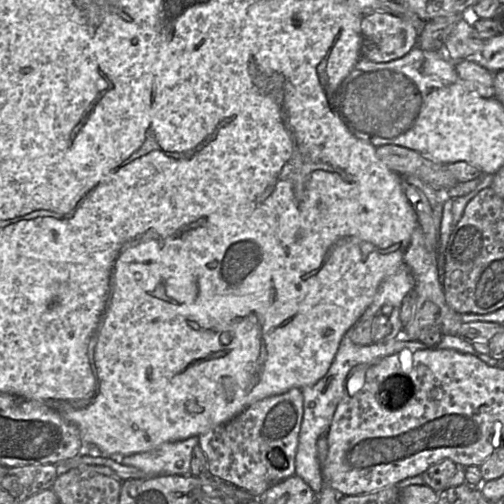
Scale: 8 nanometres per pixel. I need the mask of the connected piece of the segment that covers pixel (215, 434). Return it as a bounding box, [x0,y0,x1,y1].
[198,388,303,498]

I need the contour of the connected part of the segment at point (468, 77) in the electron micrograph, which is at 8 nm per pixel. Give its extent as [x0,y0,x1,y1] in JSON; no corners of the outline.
[454,59,494,98]

